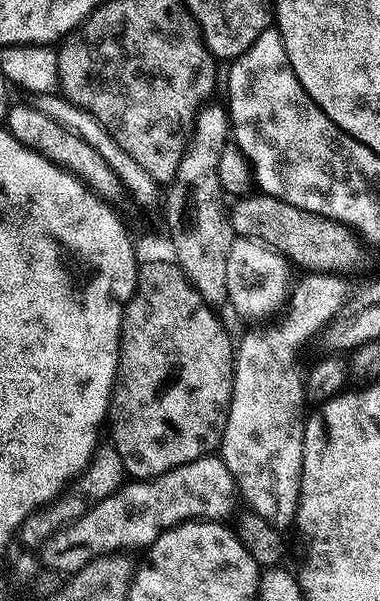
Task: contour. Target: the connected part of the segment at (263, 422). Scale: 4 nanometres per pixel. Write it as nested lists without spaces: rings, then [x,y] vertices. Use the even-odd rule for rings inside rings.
[[[342,277],[312,279],[294,287],[287,316],[277,326],[251,330],[240,342],[238,339],[231,407],[217,451],[225,468],[229,468],[242,501],[244,498],[250,509],[276,528],[292,525],[299,511],[305,425],[305,378],[295,367],[299,348],[310,334],[318,335],[345,305]]]

